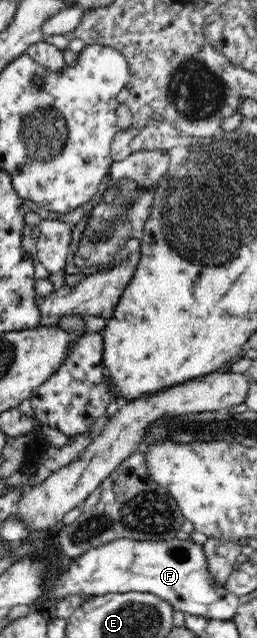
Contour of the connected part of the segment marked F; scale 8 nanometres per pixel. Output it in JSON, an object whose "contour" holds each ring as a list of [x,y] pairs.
{"contour":[[[117,539],[108,541],[100,547],[89,549],[83,556],[78,556],[71,564],[71,569],[55,581],[52,589],[53,599],[67,599],[69,593],[89,596],[107,595],[107,593],[152,593],[168,603],[174,611],[215,619],[233,620],[239,607],[238,595],[224,585],[214,581],[212,573],[203,567],[207,556],[202,545],[189,539],[165,539],[165,541],[137,541],[135,539]]]}

